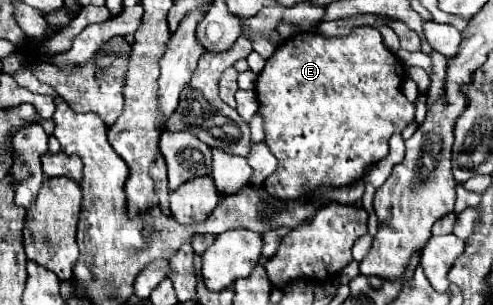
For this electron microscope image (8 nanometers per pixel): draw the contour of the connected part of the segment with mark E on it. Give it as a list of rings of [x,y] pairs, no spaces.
[[[355,27],[351,31],[351,35],[347,37],[323,37],[319,33],[311,33],[311,31],[303,31],[297,33],[291,39],[287,39],[285,43],[281,43],[277,47],[277,51],[267,59],[265,69],[259,73],[257,83],[255,83],[255,93],[259,97],[259,111],[265,119],[265,143],[271,149],[271,153],[277,157],[279,165],[275,169],[275,173],[265,179],[265,189],[279,199],[303,199],[307,195],[311,195],[315,189],[319,189],[321,185],[331,185],[331,187],[343,187],[349,185],[353,181],[359,181],[365,177],[365,171],[371,169],[375,163],[379,163],[381,159],[385,159],[389,155],[389,139],[395,133],[401,133],[413,119],[415,119],[415,105],[411,101],[407,101],[407,97],[401,93],[401,83],[405,77],[405,67],[403,63],[385,47],[381,33],[375,27]]]

